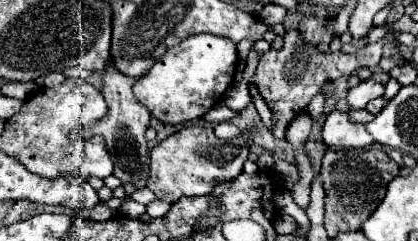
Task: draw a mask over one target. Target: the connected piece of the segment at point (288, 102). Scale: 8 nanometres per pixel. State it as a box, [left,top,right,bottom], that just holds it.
[251,28,385,140]

